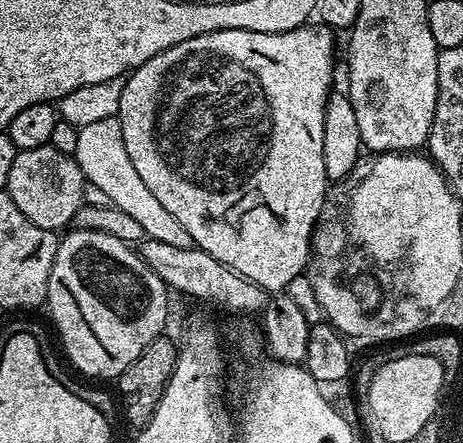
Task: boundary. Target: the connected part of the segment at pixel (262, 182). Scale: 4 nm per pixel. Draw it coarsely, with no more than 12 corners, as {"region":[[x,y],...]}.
{"region":[[223,28],[127,73],[126,154],[269,294],[330,187],[333,29]]}

